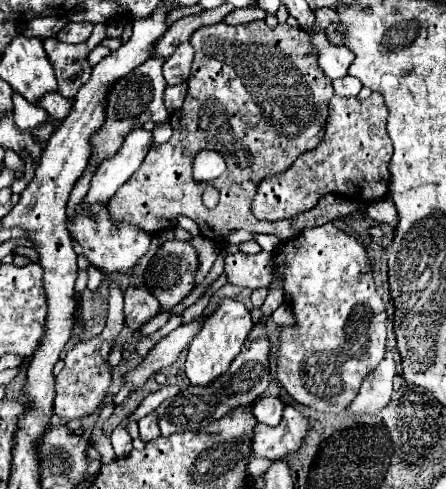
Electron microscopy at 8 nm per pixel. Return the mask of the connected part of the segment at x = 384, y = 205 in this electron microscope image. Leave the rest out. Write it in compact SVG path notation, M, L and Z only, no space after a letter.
M384 198L380 202L372 202L368 204L366 208L366 214L378 222L378 224L394 224L398 220L398 212L396 212L396 206L390 198Z

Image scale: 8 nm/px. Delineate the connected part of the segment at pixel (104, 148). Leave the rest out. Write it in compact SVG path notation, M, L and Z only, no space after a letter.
M160 56L150 58L150 60L146 60L146 64L138 66L132 74L128 74L126 78L118 80L112 86L112 92L108 94L108 104L106 104L106 122L100 128L100 132L92 136L90 164L98 166L102 160L116 154L122 140L124 140L124 136L132 128L142 128L146 122L162 124L162 122L168 120L168 110L164 108L166 80L162 76L162 64L164 64L164 58L160 58Z

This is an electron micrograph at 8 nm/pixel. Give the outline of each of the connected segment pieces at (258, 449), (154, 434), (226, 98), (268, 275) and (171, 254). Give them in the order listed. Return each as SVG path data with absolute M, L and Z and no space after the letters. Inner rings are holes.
M286 406L280 426L270 428L264 424L256 424L252 452L270 460L286 458L302 446L308 428L308 418L294 406Z
M150 412L148 416L144 416L140 422L140 438L142 440L154 440L160 436L160 428L158 428L158 414Z
M264 20L238 26L220 22L196 30L190 44L196 56L182 104L184 114L180 108L170 116L172 138L164 144L152 144L144 164L108 202L110 216L158 234L176 228L176 218L186 214L198 224L200 234L214 242L224 242L238 228L274 234L284 242L304 228L356 212L356 202L332 194L324 196L310 212L278 222L262 222L250 210L256 188L266 176L288 170L304 150L316 148L324 138L332 82L320 72L318 52L310 44L308 32L300 27L289 28L287 23L271 28ZM202 150L222 154L226 172L212 182L196 184L192 162ZM206 186L220 190L220 202L212 210L202 204Z
M261 251L250 255L236 252L224 256L224 274L230 284L242 288L268 288L273 279L272 253Z
M168 240L158 248L158 252L154 254L154 258L150 260L150 266L146 270L146 288L150 294L154 294L158 298L164 312L174 308L182 298L186 298L192 292L198 264L200 264L198 252L190 242Z

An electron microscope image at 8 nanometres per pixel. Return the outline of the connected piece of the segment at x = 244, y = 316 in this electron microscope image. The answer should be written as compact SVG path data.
M226 298L218 306L218 310L214 310L204 320L200 334L188 346L188 356L186 356L186 364L184 364L186 370L184 372L190 380L190 384L192 386L204 386L204 384L212 384L212 380L220 378L230 368L230 362L240 354L240 348L242 348L242 344L244 344L244 340L246 340L246 336L250 334L252 328L254 328L254 322L252 322L246 306L242 302Z

